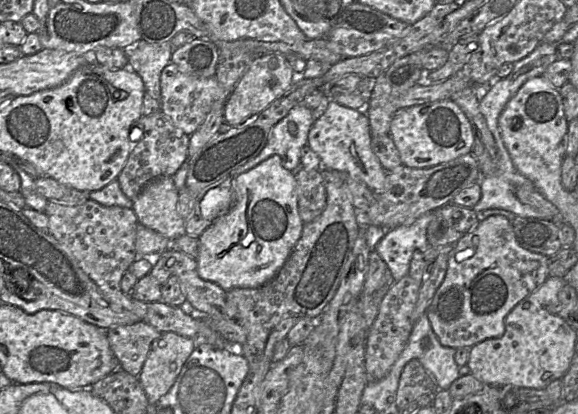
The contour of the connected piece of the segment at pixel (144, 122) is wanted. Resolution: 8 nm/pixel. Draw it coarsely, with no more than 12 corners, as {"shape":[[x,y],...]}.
{"shape":[[160,110],[134,126],[142,137],[117,177],[133,201],[188,160],[190,137]]}

